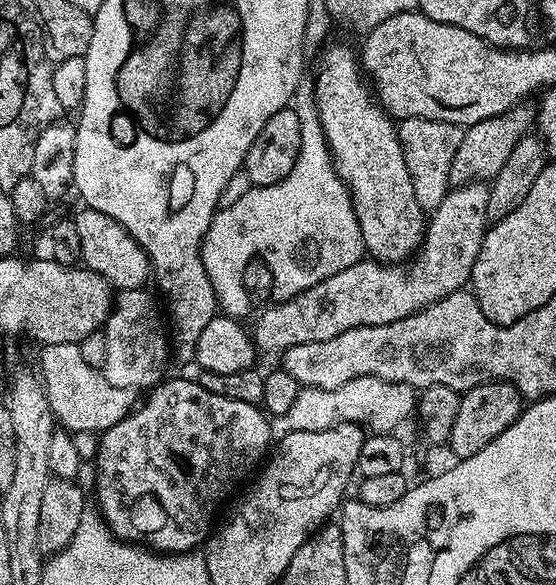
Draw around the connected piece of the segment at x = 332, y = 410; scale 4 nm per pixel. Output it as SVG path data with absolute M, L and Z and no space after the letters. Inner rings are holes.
M359 376L339 388L311 388L306 386L295 396L288 412L276 415L271 425L278 439L291 432L319 432L341 422L355 422L374 434L396 431L396 426L415 410L414 387L398 382L388 382L375 376Z

